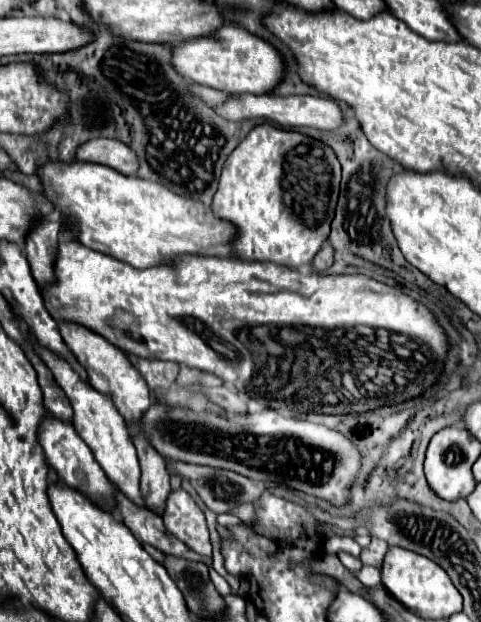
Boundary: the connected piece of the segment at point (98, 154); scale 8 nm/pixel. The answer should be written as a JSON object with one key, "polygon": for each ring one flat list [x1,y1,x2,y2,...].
{"polygon":[[108,138,90,140,90,142,82,144,82,148,78,148,76,156,82,162,110,166,110,168,122,172,124,176,134,176,138,172,136,152,118,140,108,140]]}

